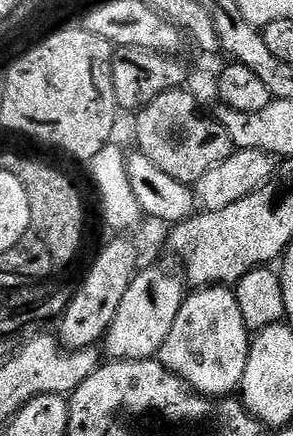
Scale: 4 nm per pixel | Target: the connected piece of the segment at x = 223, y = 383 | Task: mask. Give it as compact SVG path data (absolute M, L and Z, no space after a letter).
M223 284L205 286L192 289L184 297L181 312L177 312L177 320L173 320L173 328L170 329L165 344L161 344L157 358L194 393L204 396L231 396L242 387L251 340L252 335L241 316L241 308L237 308L234 289Z

